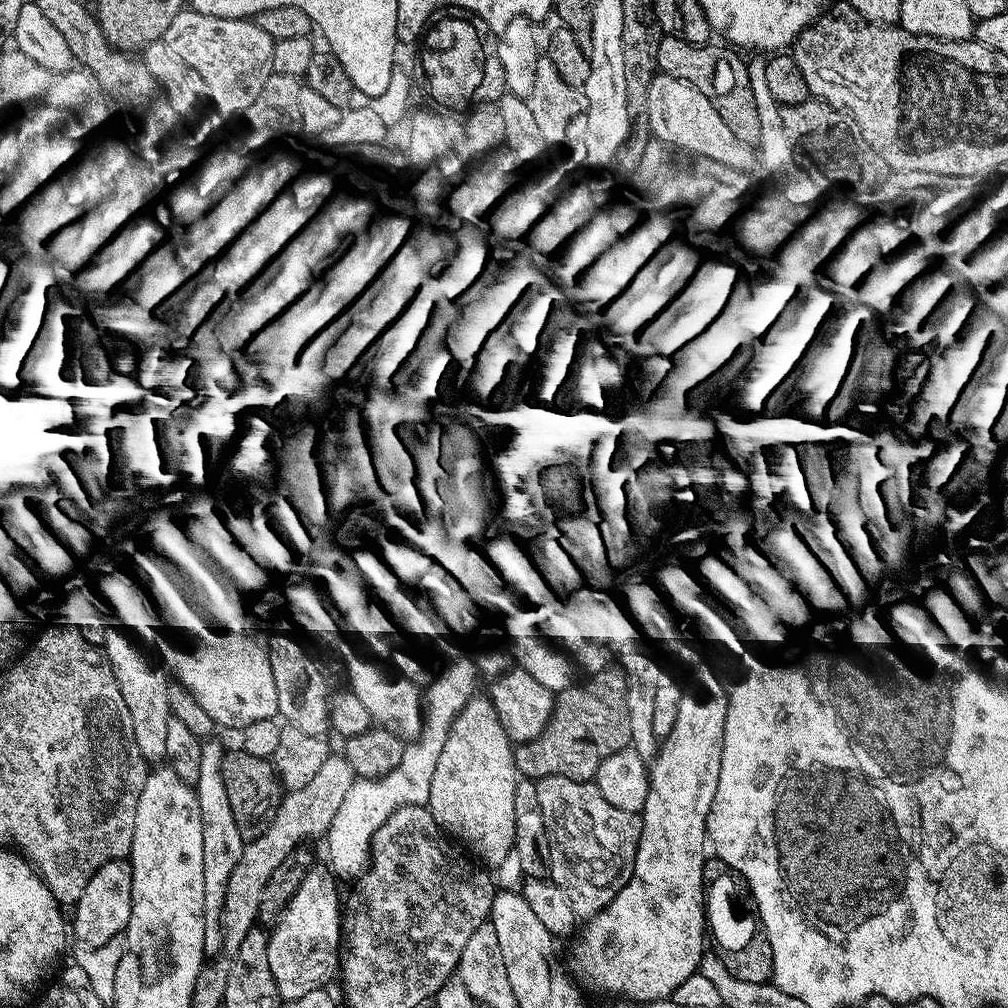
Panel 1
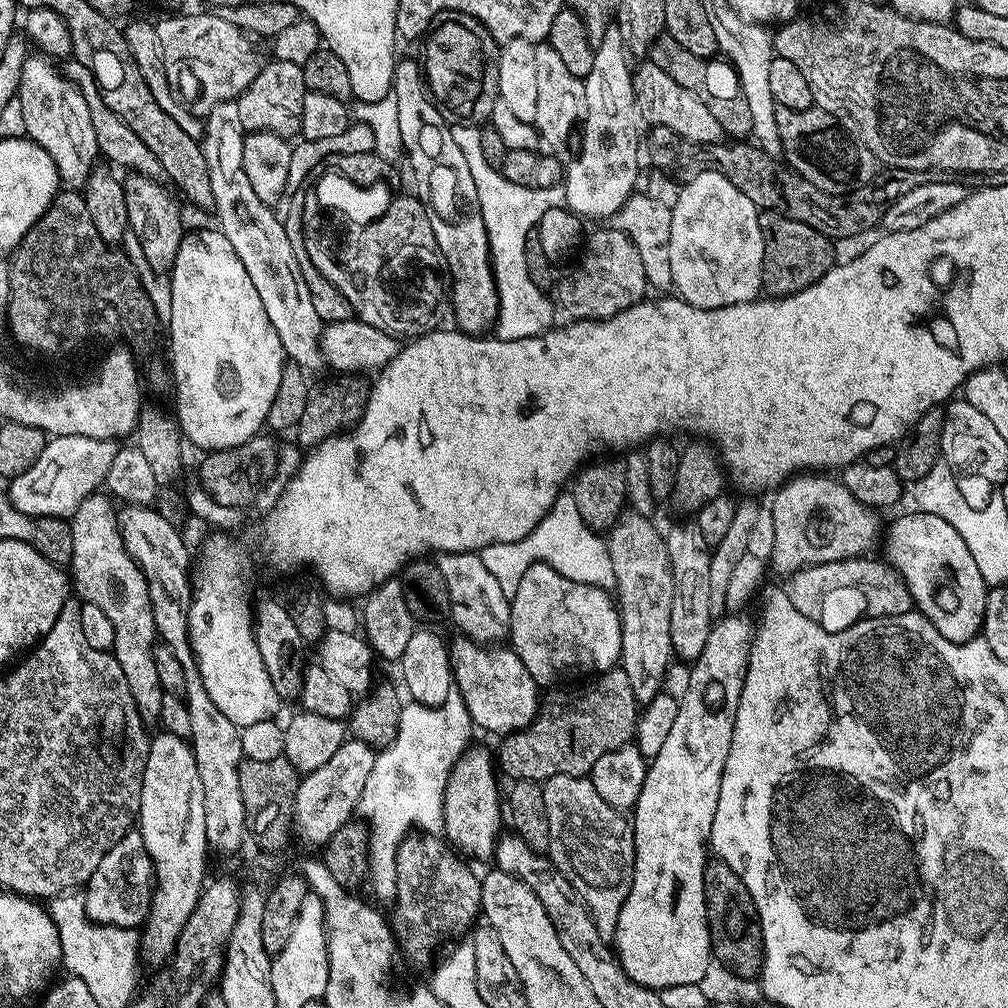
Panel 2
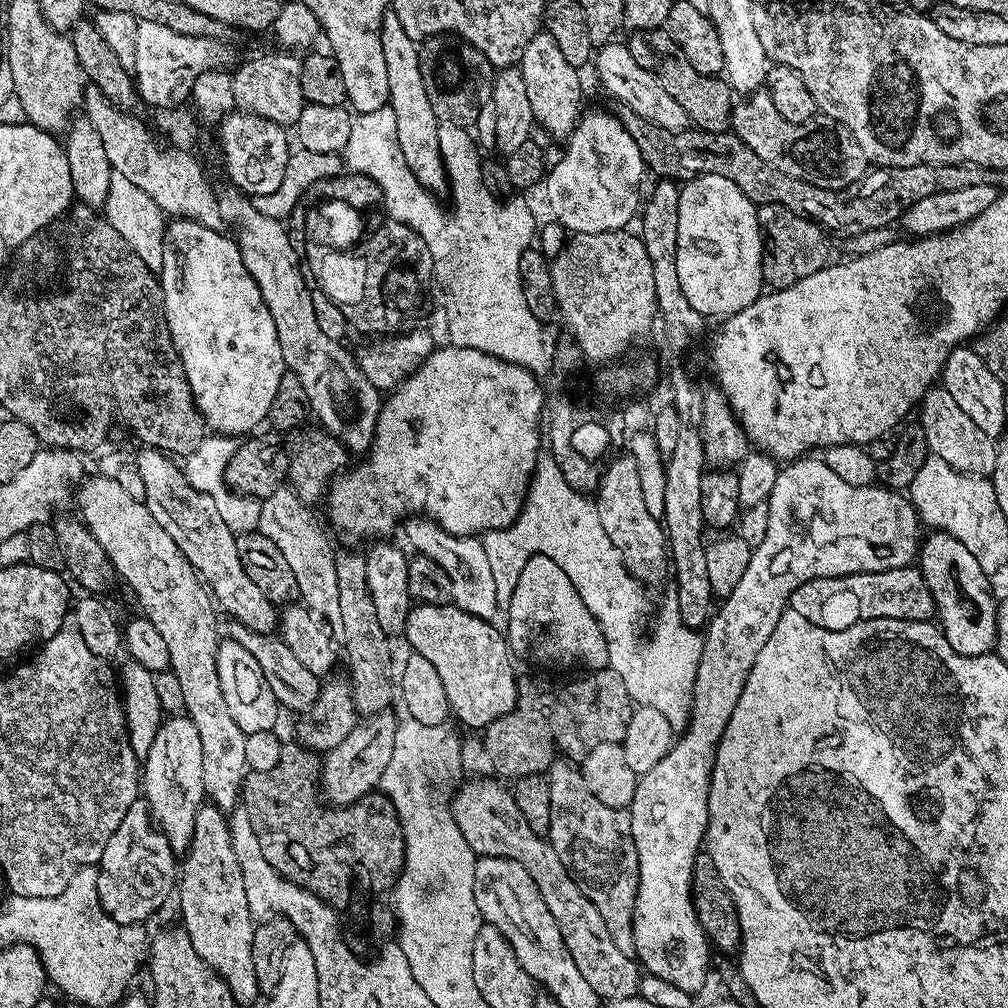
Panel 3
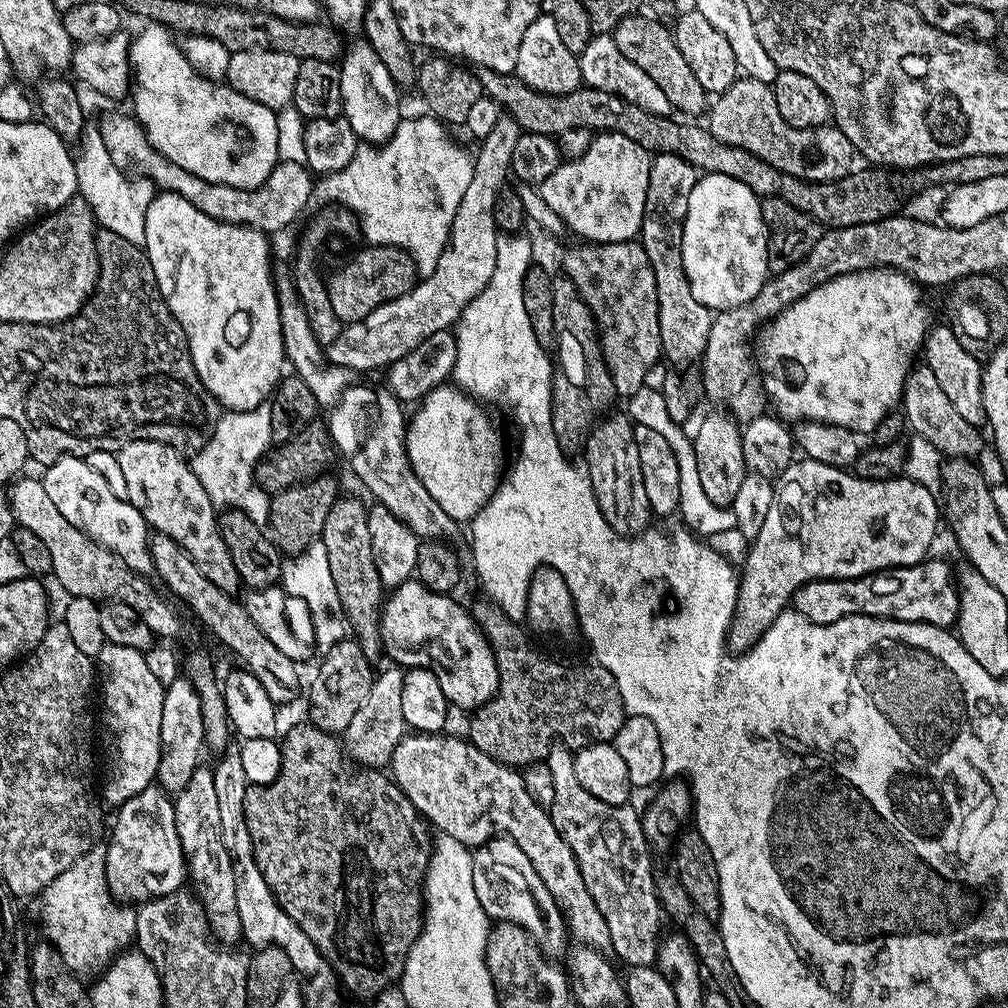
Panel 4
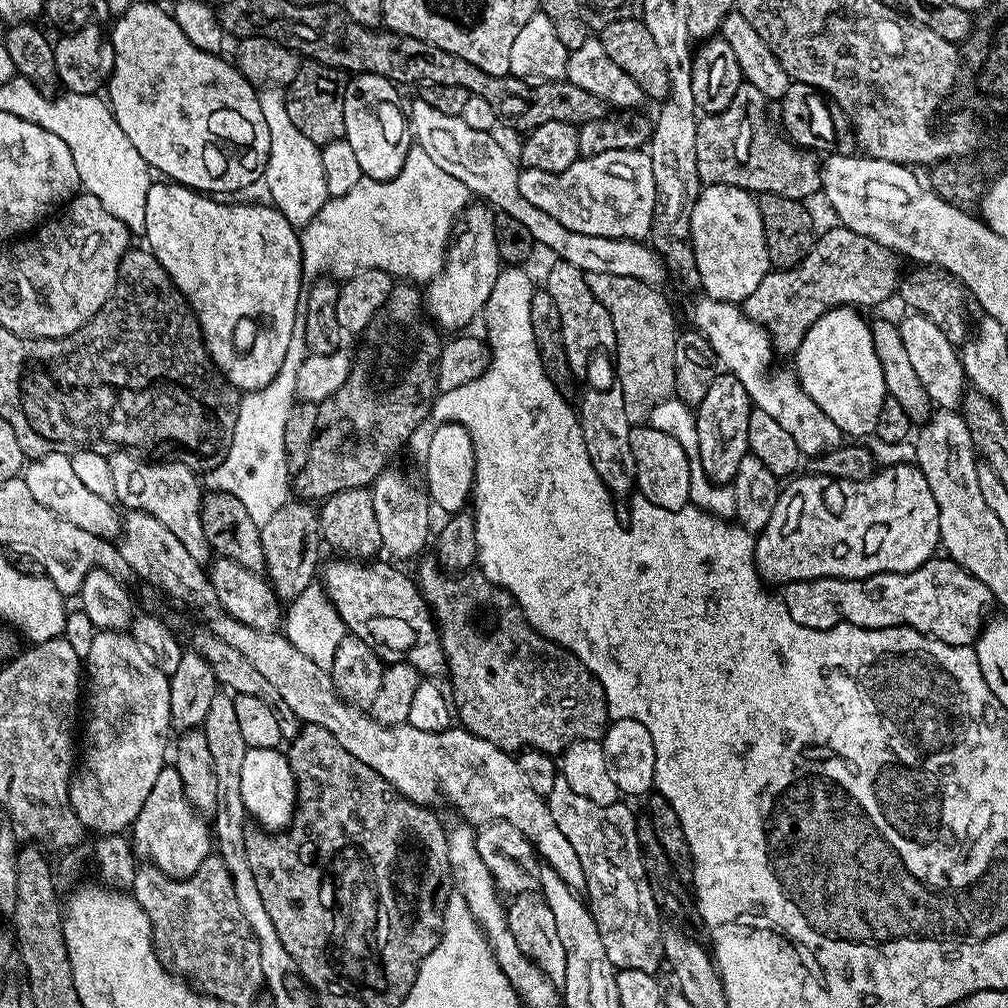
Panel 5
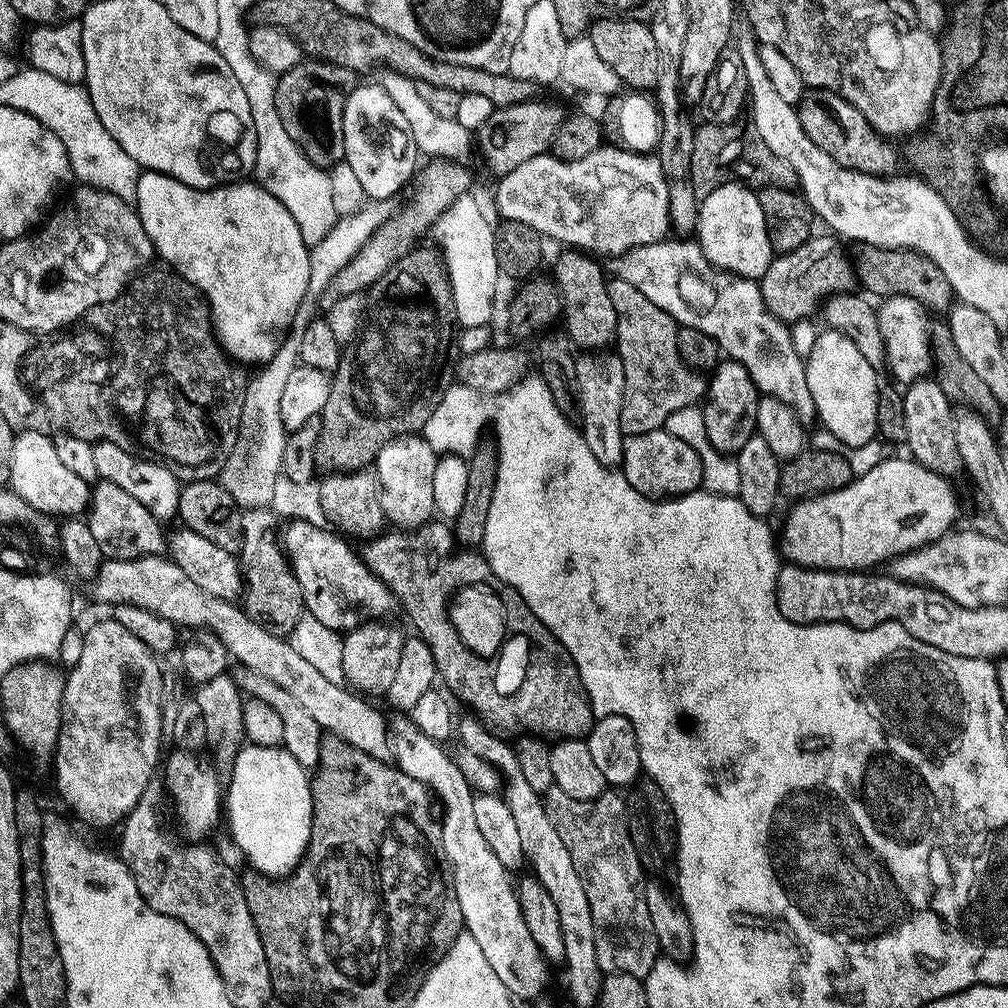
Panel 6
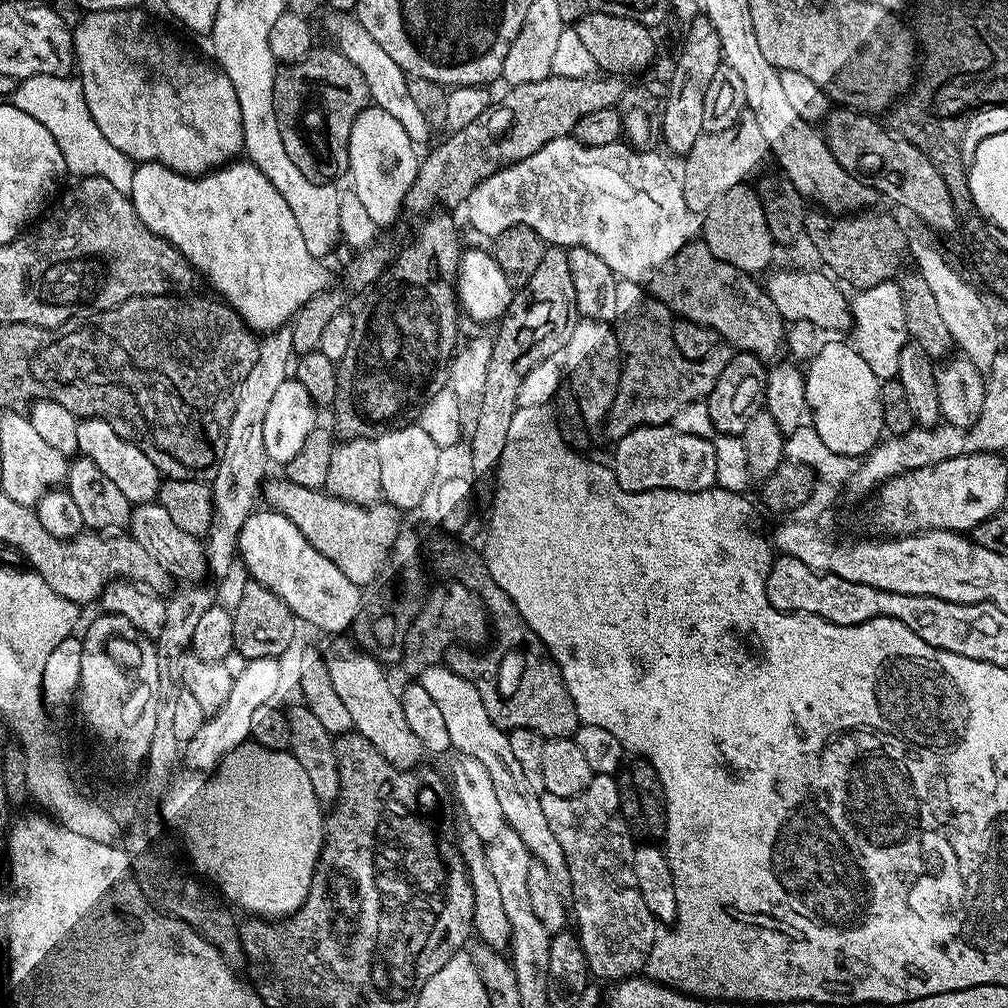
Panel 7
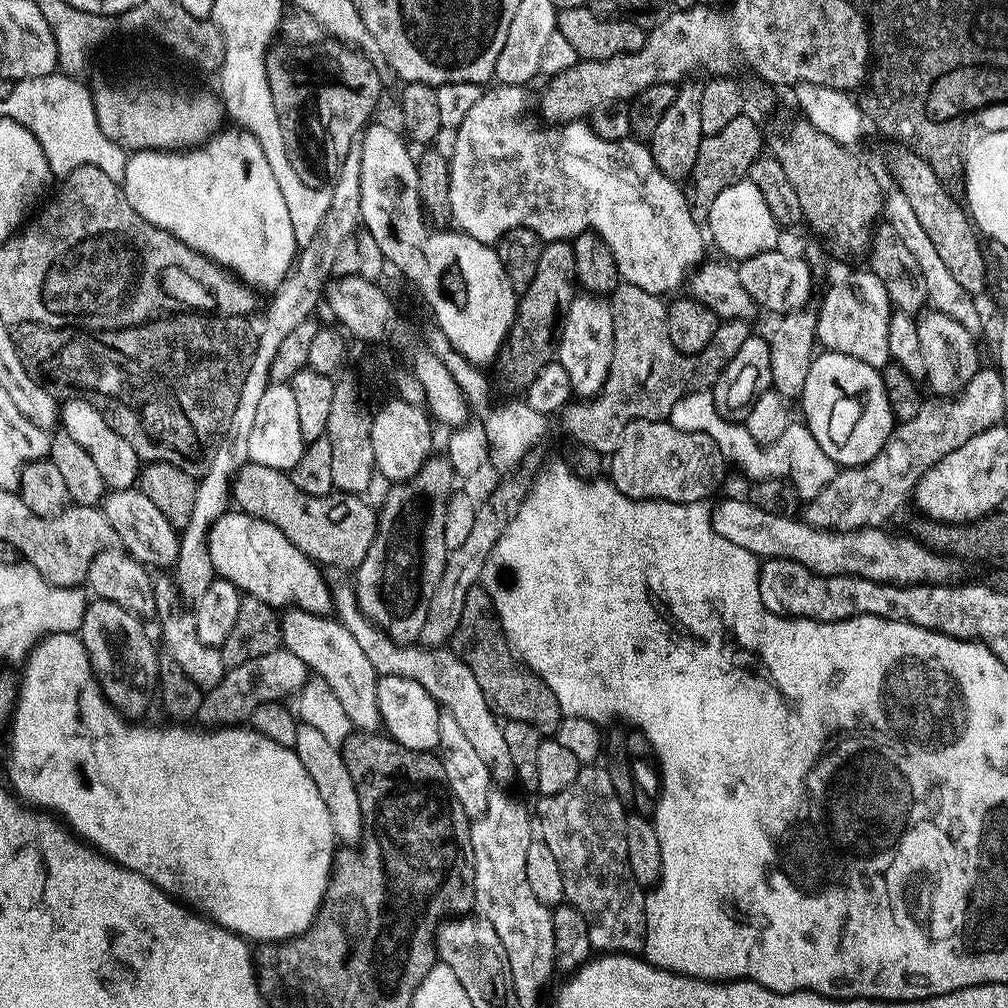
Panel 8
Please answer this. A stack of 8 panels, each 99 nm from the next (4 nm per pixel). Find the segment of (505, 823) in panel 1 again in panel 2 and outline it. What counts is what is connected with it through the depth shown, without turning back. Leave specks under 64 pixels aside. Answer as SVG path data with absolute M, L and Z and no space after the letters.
M469 747L452 767L443 802L443 833L447 843L467 859L488 861L495 855L499 839L500 816L502 820L502 796L494 780L496 766L488 751Z

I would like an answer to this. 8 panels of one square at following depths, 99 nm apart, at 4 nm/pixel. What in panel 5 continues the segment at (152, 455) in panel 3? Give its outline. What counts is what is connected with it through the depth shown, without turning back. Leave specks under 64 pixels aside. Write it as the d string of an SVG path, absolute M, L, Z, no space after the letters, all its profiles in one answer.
M123 450L113 451L108 456L114 486L118 489L119 503L125 504L123 506L125 509L145 512L158 518L158 522L162 522L162 526L166 526L166 530L170 530L170 534L174 534L174 538L178 538L178 542L182 542L182 546L190 550L190 558L201 562L207 561L210 549L206 530L202 530L200 517L202 484L197 473L176 458L152 462L156 464L147 464L144 460L147 459Z

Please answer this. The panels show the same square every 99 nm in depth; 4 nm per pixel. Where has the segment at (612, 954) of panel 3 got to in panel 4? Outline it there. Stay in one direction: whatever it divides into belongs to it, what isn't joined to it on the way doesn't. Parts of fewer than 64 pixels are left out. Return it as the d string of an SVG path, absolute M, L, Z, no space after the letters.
M405 735L395 747L390 765L396 785L437 833L452 836L469 850L498 836L514 841L556 899L571 939L590 948L611 949L612 931L604 912L586 890L574 850L558 834L549 809L530 798L530 790L526 790L524 777L517 769L482 754L467 739L448 735Z

